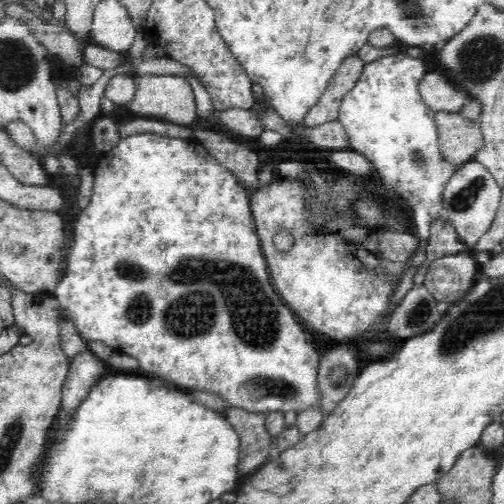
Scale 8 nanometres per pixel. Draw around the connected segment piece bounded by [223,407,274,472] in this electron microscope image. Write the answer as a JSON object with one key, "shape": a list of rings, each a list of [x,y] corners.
{"shape":[[[225,408],[224,418],[240,439],[240,472],[252,472],[266,463],[274,437],[268,434],[264,412],[248,412],[241,408]]]}

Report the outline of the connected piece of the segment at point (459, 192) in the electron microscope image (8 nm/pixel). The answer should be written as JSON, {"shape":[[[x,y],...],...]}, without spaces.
{"shape":[[[466,161],[459,165],[448,178],[448,184],[441,193],[441,206],[444,216],[455,228],[457,235],[472,250],[480,237],[492,226],[496,212],[500,206],[502,188],[492,173],[480,161]]]}

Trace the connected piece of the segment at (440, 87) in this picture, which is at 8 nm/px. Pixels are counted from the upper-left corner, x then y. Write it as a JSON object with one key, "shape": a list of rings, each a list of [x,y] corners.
{"shape":[[[429,69],[421,77],[417,90],[420,91],[421,102],[434,112],[446,111],[448,114],[454,114],[470,99],[464,89],[456,87],[450,78],[439,70],[434,72]]]}

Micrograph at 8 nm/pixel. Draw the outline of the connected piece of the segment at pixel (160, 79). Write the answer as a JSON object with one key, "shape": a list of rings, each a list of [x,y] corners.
{"shape":[[[144,74],[138,76],[138,88],[129,103],[131,104],[129,109],[137,117],[158,119],[184,126],[192,126],[198,119],[194,89],[184,77],[176,75]]]}

